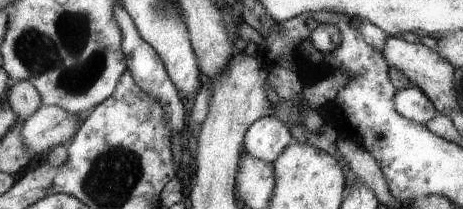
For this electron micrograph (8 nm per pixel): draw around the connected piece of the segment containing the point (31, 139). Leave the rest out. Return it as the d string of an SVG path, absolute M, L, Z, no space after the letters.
M43 105L32 117L24 120L22 139L32 155L42 155L58 145L67 145L80 125L78 114L68 113L58 106Z

